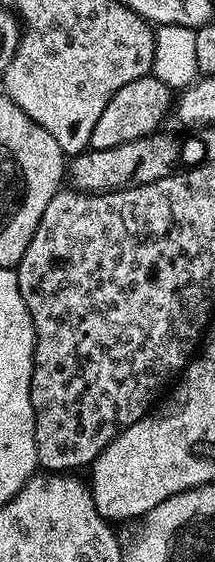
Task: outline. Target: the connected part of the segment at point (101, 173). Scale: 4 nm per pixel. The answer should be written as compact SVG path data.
M164 131L149 133L147 137L139 137L133 141L122 143L118 147L106 147L105 149L89 148L87 151L77 153L71 158L66 173L70 178L71 188L82 193L111 193L113 189L127 189L130 185L145 185L154 183L163 177L173 176L172 164L180 157L180 149L172 137L167 137Z

